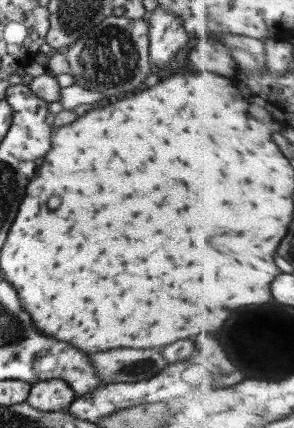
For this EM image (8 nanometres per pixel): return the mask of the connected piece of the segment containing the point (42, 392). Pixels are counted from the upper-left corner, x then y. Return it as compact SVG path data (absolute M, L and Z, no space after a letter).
M45 379L30 384L24 401L35 410L55 412L65 410L74 397L73 389L63 379Z

